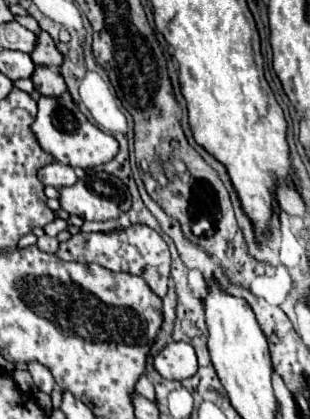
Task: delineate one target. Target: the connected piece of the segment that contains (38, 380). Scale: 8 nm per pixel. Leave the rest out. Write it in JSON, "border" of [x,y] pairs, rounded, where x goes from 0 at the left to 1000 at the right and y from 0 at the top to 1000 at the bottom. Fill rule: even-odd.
{"border":[[[97,862],[97,866],[90,866],[90,885],[97,885],[97,895],[103,895],[103,905],[110,905],[110,914],[123,919],[129,933],[161,938],[161,933],[174,928],[181,909],[174,909],[168,890],[161,890],[142,871],[129,871],[123,862]]]}

